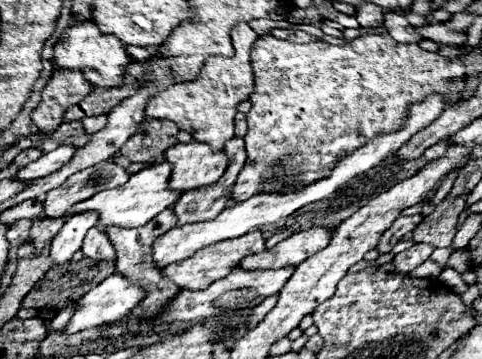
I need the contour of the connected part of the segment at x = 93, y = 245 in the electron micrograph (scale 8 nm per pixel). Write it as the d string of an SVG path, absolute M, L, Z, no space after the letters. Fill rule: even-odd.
M99 226L91 228L83 240L83 254L93 260L115 260L115 250Z

